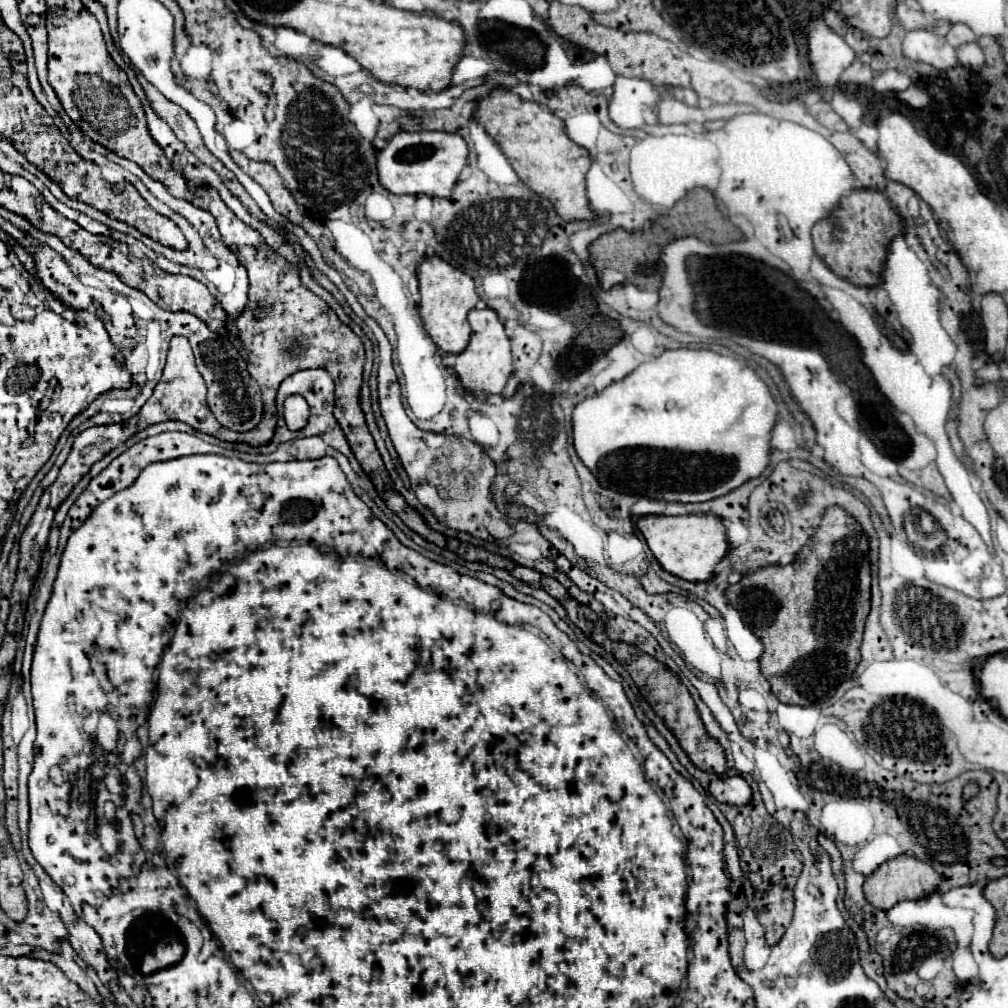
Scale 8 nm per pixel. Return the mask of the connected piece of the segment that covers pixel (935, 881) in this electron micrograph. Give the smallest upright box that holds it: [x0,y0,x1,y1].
[864,856,940,910]

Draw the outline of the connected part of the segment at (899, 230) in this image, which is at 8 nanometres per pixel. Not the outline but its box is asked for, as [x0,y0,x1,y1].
[812,190,904,286]

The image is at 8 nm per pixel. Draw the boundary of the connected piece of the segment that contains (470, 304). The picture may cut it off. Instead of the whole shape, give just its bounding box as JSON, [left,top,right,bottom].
[418,258,478,354]

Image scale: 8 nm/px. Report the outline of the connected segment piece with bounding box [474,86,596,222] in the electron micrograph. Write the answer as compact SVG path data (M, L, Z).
M498 86L486 98L478 100L474 120L482 124L482 128L500 146L518 178L532 192L548 198L566 222L596 218L596 214L588 206L584 186L584 174L590 168L590 156L582 146L574 144L566 136L564 122L560 118L544 110L540 104L522 100L514 92Z

